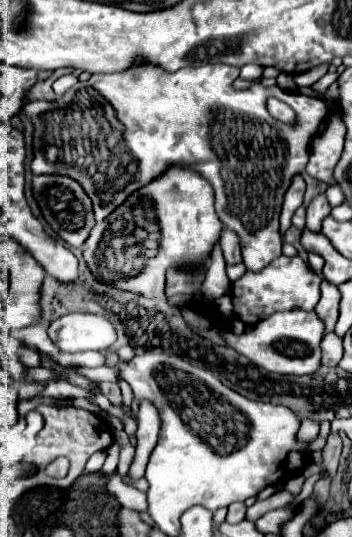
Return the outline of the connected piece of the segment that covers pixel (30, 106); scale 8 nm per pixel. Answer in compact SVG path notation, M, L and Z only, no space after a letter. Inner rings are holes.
M139 63L119 73L91 75L85 83L75 83L61 99L31 101L23 109L33 123L35 157L31 161L31 171L35 175L65 175L79 181L93 201L95 219L103 221L117 205L125 201L125 197L147 185L147 181L163 173L163 169L169 169L171 165L195 169L215 189L215 211L221 223L241 237L245 267L249 271L259 271L281 255L283 237L279 233L279 209L283 205L283 195L291 179L305 171L307 147L319 125L325 121L327 107L323 99L289 93L277 85L253 85L251 89L239 91L233 89L235 79L237 69L231 65L207 63L169 73L157 65ZM95 95L101 95L105 101L95 101ZM269 113L279 117L279 121ZM295 113L301 117L299 131L287 127L289 123L295 123Z

